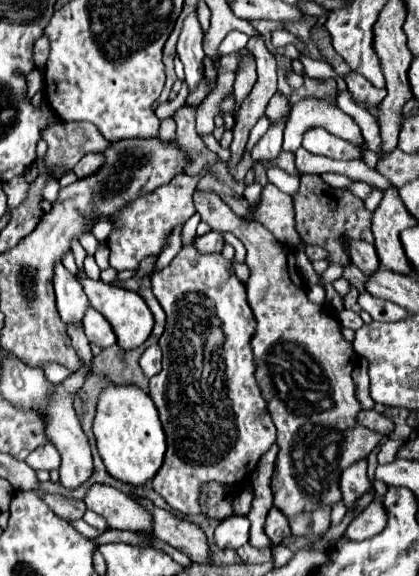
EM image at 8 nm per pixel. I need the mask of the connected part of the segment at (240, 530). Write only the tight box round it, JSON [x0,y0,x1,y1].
[214,516,250,548]

